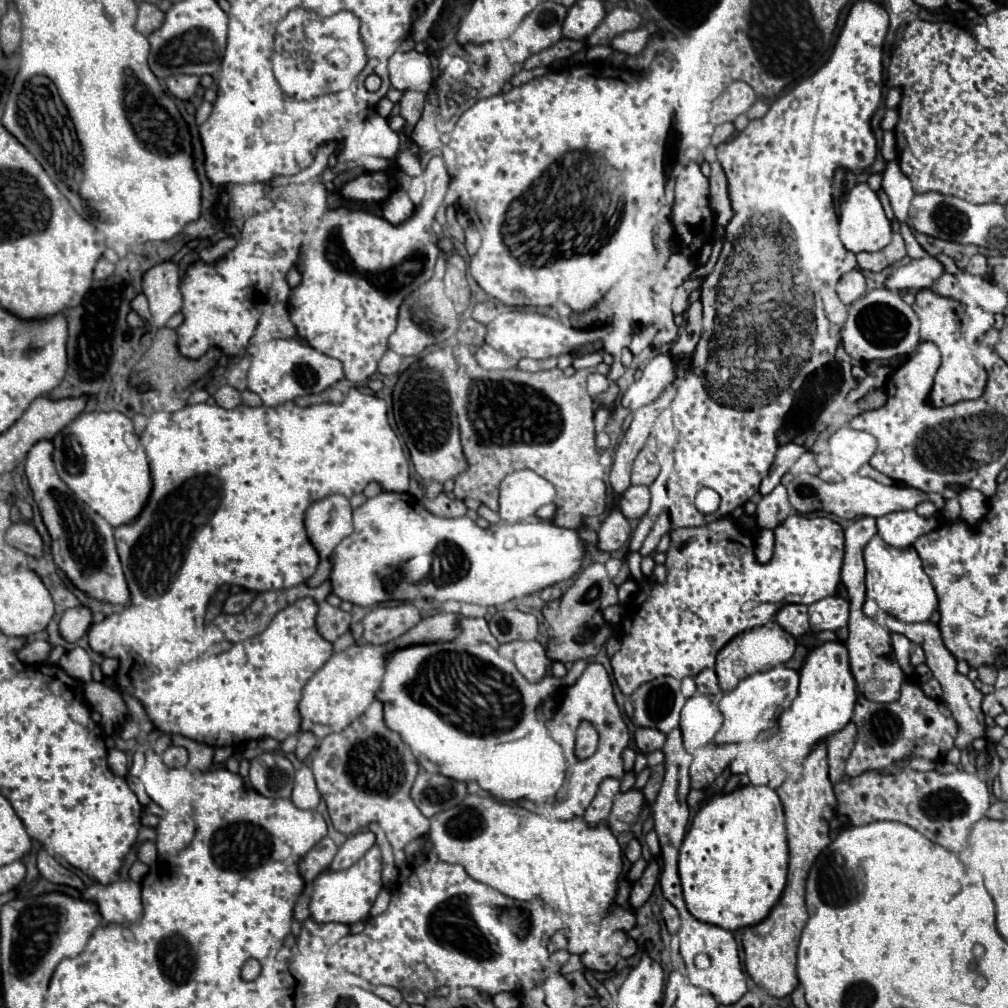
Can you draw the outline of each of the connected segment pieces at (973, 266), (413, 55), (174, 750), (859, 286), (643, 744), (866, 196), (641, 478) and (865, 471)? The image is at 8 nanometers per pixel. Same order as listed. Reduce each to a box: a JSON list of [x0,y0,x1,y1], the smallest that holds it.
[[965,254,987,274],[389,50,433,92],[161,746,189,768],[837,270,865,304],[635,728,665,754],[839,184,891,254],[631,448,659,486],[861,464,895,484]]

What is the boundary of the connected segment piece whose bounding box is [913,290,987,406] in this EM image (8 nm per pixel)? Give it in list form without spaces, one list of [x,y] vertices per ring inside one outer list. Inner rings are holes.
[[[921,290],[917,294],[917,300],[913,304],[913,310],[917,312],[921,320],[921,340],[931,340],[939,346],[941,350],[941,366],[935,374],[935,386],[931,390],[931,402],[933,406],[949,406],[961,400],[975,400],[983,394],[985,384],[987,384],[987,374],[985,370],[975,362],[971,348],[965,342],[965,336],[961,332],[961,324],[955,318],[955,310],[961,304],[953,298],[941,298],[933,294],[931,290]]]

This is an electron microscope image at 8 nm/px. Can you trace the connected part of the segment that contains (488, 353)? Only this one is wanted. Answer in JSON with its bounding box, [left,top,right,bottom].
[475,344,517,370]

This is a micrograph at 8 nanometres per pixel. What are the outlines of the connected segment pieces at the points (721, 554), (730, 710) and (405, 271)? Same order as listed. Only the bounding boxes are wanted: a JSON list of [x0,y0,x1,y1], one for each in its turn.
[[611,514,843,694],[715,666,799,744],[287,156,449,384]]

